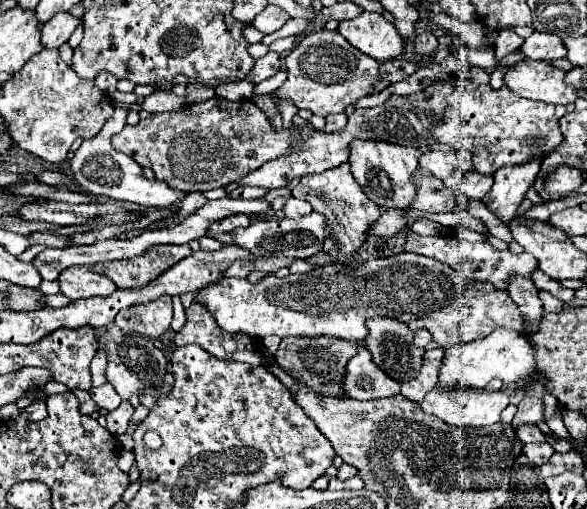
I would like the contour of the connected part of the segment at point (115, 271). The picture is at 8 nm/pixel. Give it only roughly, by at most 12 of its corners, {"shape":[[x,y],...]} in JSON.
{"shape":[[164,244],[132,260],[96,264],[118,288],[148,286],[190,254]]}

